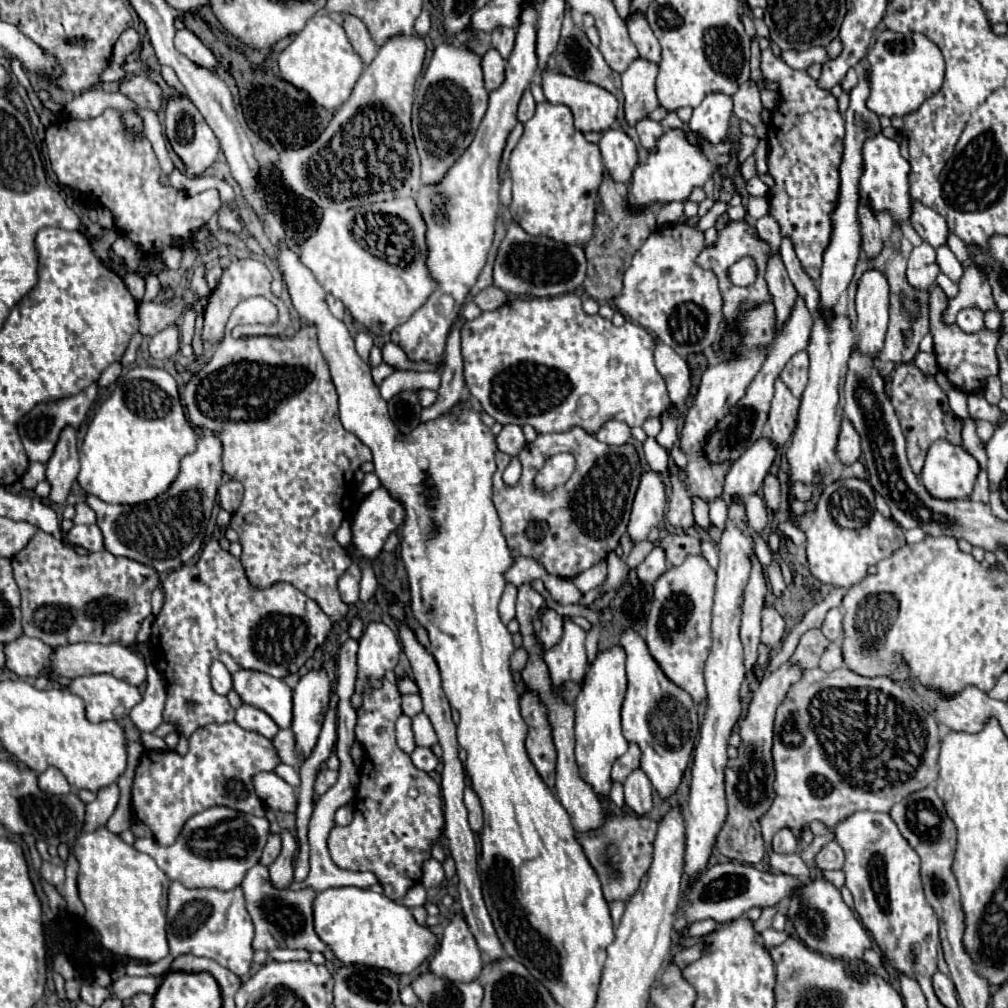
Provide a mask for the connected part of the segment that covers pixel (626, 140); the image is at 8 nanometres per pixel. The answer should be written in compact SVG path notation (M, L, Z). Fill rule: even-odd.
M608 129L598 143L604 159L604 169L612 181L630 183L630 173L638 165L638 153L634 141L622 129Z

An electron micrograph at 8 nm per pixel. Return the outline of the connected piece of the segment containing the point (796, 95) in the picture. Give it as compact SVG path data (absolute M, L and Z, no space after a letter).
M770 49L762 51L762 75L766 81L776 81L780 85L780 105L772 111L768 121L768 173L774 177L774 187L768 191L770 201L770 215L780 225L782 237L790 237L794 251L800 259L802 269L806 275L818 283L820 279L820 267L822 267L822 253L830 243L832 235L832 221L830 213L836 207L838 201L838 189L840 189L840 177L838 167L842 159L842 141L844 141L844 117L838 111L836 97L818 87L818 81L812 79L806 71L790 69L780 57L776 57Z

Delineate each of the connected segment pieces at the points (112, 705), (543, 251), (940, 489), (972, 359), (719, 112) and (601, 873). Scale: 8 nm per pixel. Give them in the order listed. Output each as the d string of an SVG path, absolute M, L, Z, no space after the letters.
M112 675L78 677L70 683L68 689L84 699L86 717L92 723L120 721L128 717L130 709L138 701L142 701L138 687Z
M510 223L506 237L498 249L494 265L494 285L506 293L530 297L556 297L572 293L586 277L584 249L578 245L564 245L548 237L532 237L518 223Z
M936 441L928 449L920 479L932 497L938 497L942 501L950 501L950 499L962 499L964 501L964 499L970 499L970 495L972 495L978 471L980 471L978 463L962 447L952 445L948 441Z
M940 287L930 289L930 333L934 337L934 355L938 361L940 371L948 377L948 381L960 389L962 393L980 393L984 391L984 383L990 375L998 375L998 355L996 345L1002 335L1002 331L988 331L982 329L978 333L962 333L958 325L944 325L942 323L942 311L946 309L946 295Z
M712 93L694 109L690 129L698 133L704 141L718 145L724 141L728 133L730 115L732 115L732 99L722 93Z
M600 797L600 801L606 811L606 823L602 825L602 829L596 829L590 833L578 833L578 839L596 875L600 877L604 897L608 901L618 901L618 899L628 901L636 893L640 879L650 867L652 843L656 837L656 823L650 821L648 817L614 815L612 811L608 811L608 801L604 797Z

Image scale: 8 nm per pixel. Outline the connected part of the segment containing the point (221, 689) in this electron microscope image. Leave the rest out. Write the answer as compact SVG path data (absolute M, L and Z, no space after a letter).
M212 661L210 667L210 677L212 677L212 689L218 695L226 695L232 689L232 675L228 669L222 665L222 661Z

